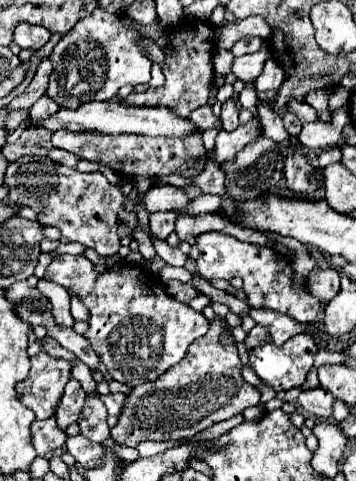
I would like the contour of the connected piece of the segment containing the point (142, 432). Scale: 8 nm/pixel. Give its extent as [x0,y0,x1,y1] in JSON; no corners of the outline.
[110,318,260,448]

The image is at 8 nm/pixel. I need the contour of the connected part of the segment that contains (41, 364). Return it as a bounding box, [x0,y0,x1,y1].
[18,352,70,418]

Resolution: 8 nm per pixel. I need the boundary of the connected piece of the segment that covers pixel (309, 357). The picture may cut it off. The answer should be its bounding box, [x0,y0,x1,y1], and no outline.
[246,326,318,392]

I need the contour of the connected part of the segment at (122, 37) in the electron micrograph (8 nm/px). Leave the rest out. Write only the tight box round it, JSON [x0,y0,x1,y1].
[46,8,152,110]

